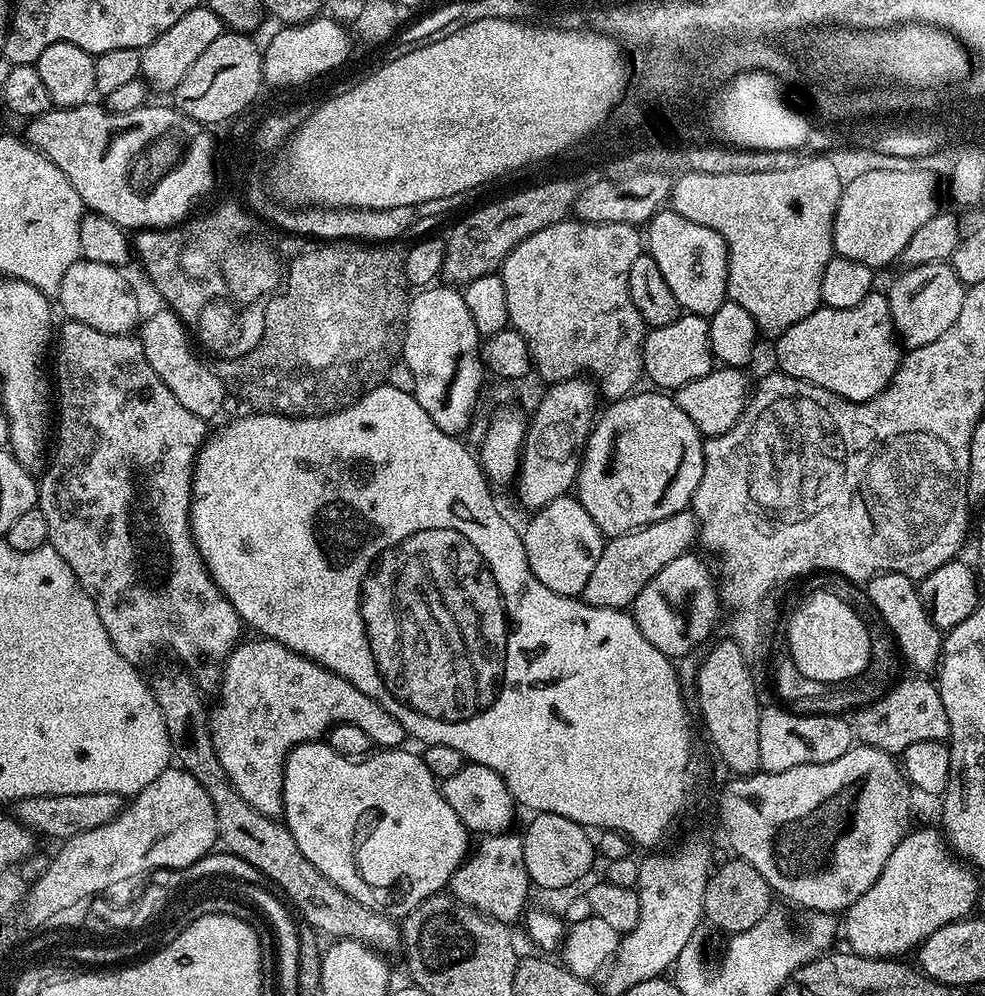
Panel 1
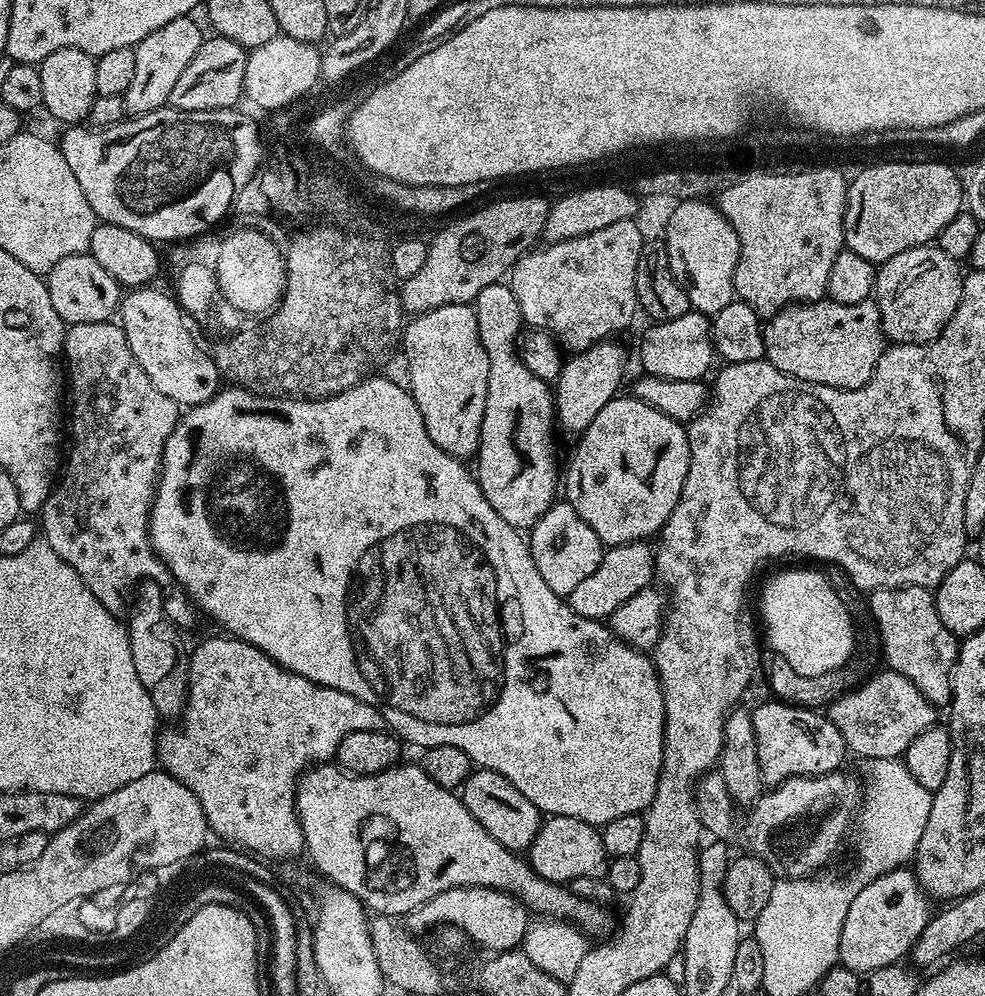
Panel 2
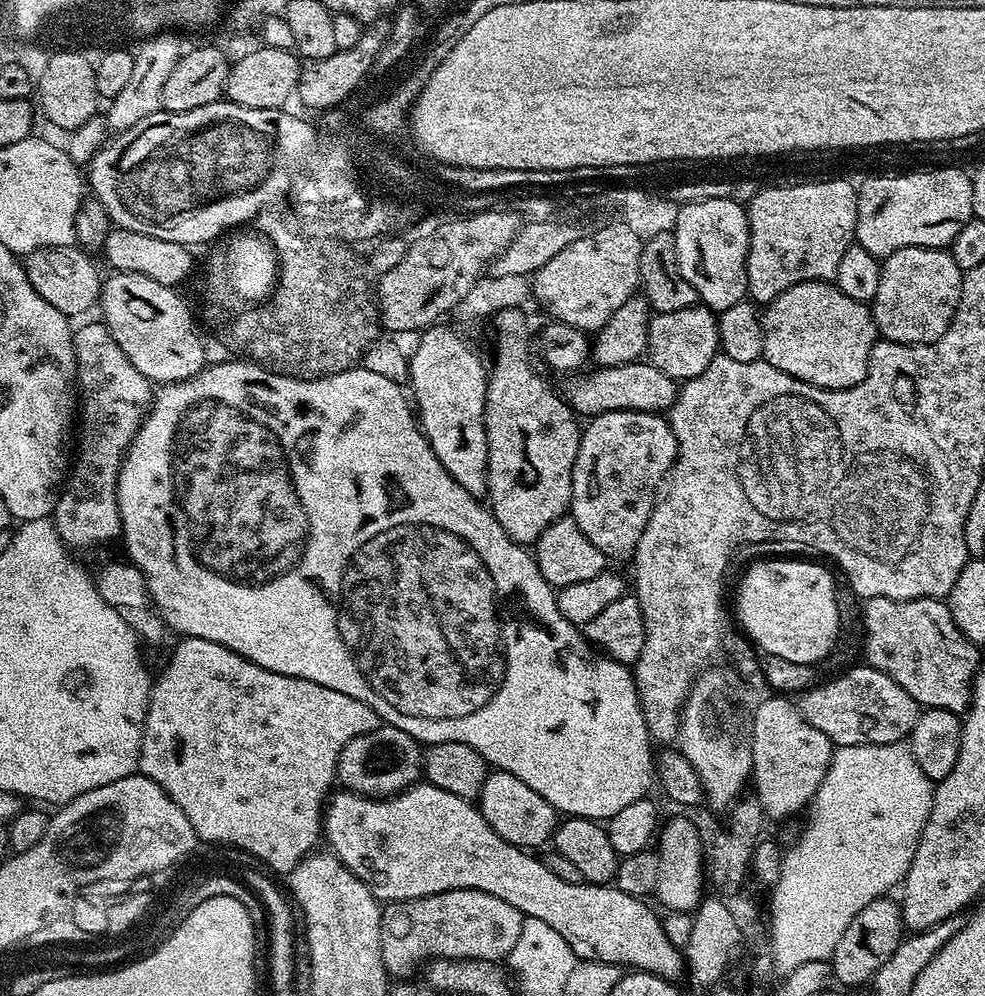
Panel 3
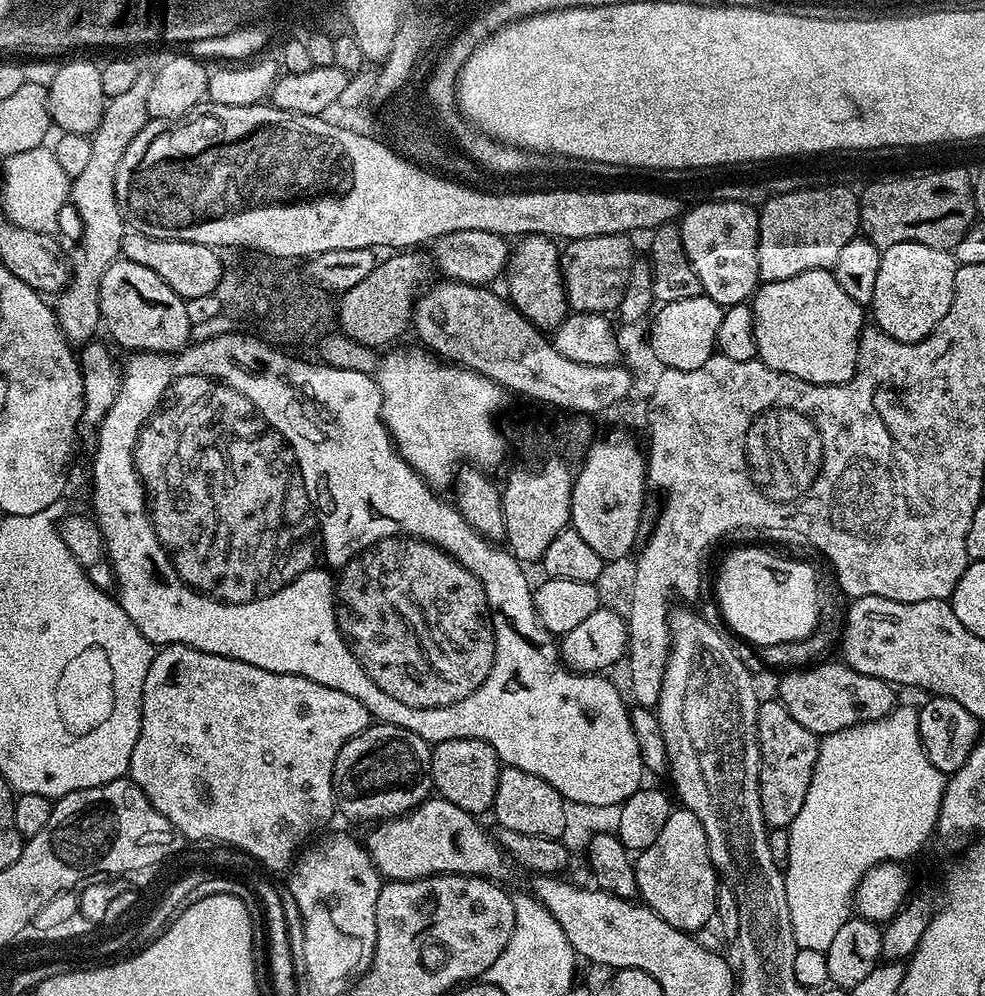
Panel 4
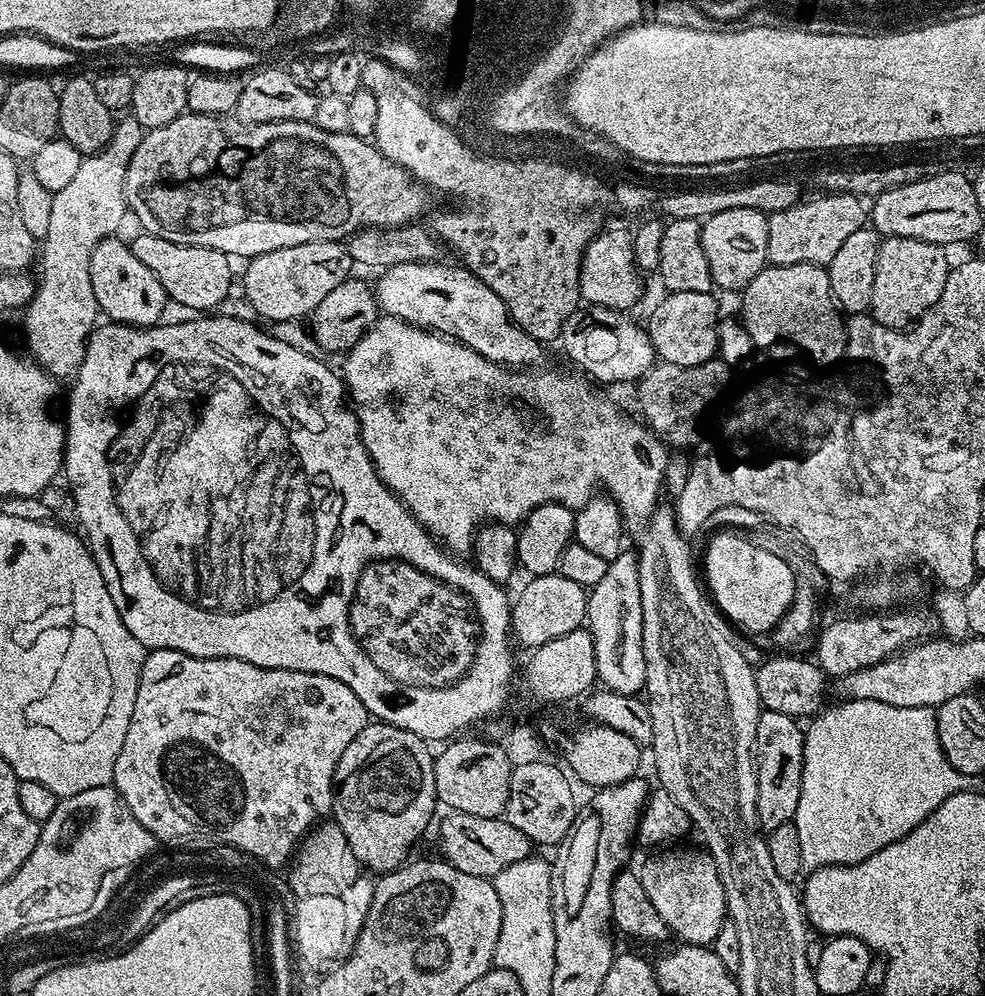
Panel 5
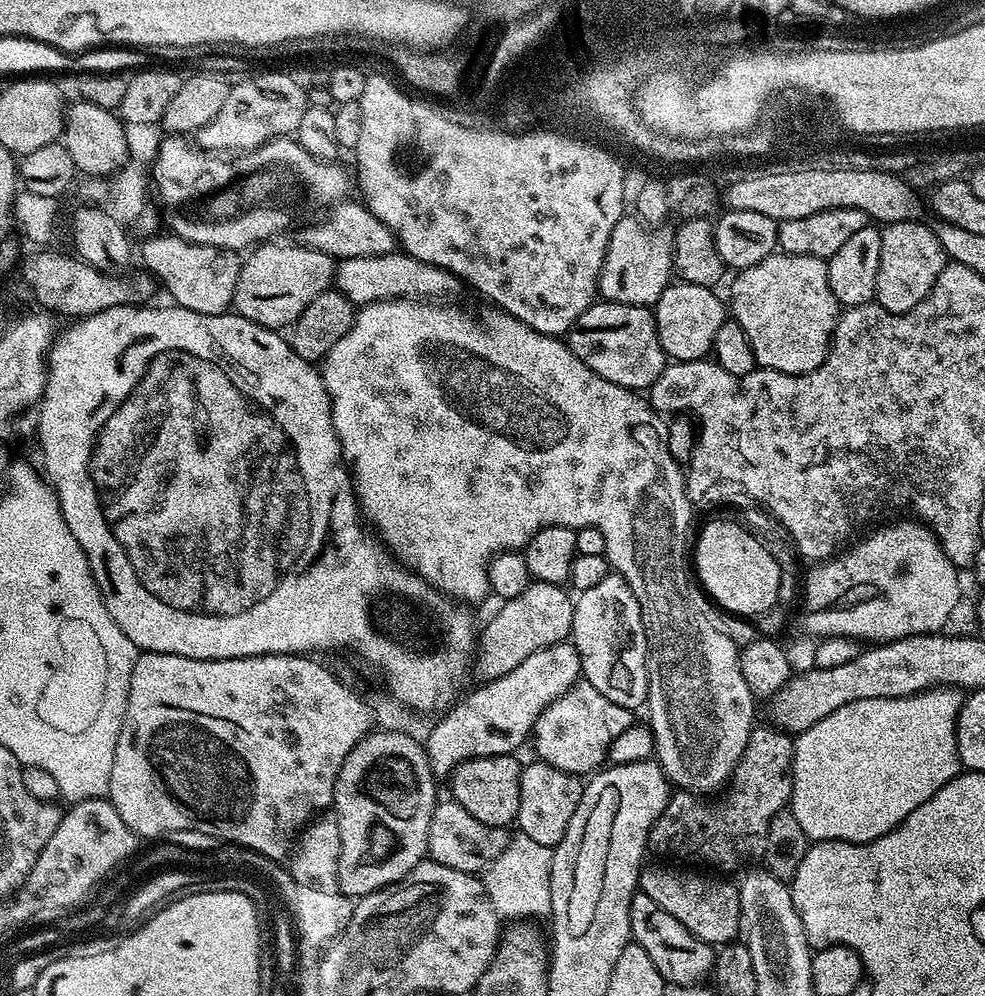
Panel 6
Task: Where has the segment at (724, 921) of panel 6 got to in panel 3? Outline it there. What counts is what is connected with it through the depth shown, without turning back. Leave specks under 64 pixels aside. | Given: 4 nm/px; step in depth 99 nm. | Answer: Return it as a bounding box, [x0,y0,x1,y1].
[615,814,706,912]

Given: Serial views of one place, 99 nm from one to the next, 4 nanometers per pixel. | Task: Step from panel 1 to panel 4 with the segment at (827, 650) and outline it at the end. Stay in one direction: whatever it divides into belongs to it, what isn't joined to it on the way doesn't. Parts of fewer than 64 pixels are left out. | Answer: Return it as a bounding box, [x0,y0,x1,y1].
[716,548,820,648]

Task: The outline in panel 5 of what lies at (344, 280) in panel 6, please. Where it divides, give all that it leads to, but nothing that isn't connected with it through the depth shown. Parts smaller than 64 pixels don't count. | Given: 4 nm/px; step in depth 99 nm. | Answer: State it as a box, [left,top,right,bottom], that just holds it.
[374,262,544,370]

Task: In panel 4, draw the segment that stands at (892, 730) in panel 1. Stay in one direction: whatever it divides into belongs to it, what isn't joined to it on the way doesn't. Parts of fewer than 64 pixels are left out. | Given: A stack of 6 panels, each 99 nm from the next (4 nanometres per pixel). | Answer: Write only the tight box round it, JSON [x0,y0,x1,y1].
[778,662,898,738]

